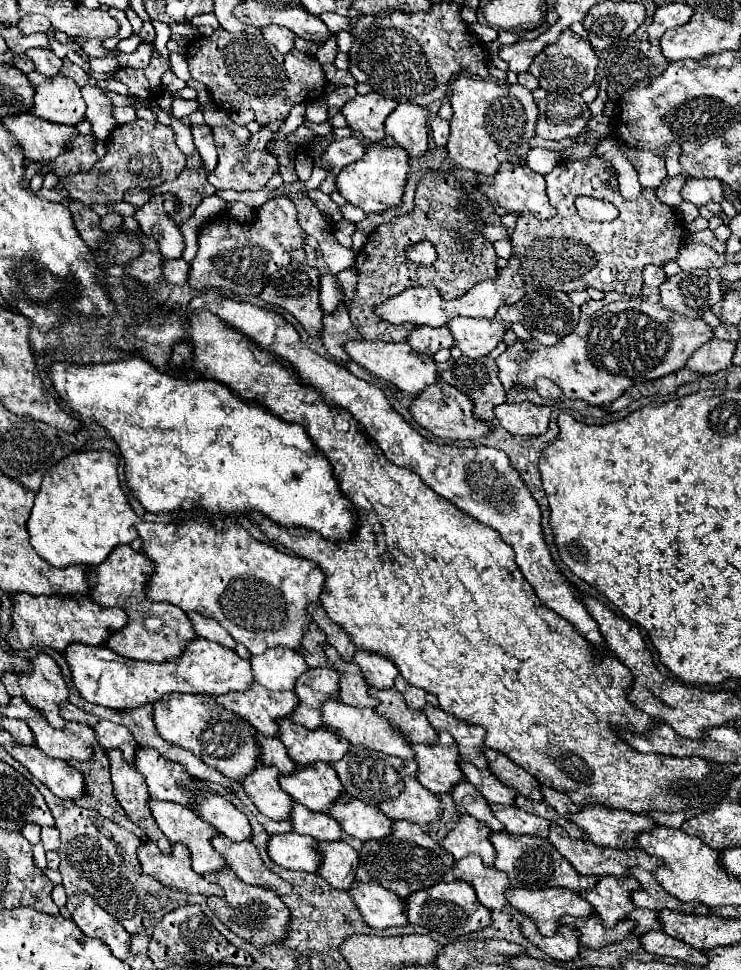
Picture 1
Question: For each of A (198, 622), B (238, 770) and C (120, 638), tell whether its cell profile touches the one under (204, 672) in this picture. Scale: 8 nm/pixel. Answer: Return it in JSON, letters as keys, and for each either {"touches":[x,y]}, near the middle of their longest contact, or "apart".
{"A":{"touches":[216,641]},"B":{"touches":[183,693]},"C":{"touches":[146,660]}}

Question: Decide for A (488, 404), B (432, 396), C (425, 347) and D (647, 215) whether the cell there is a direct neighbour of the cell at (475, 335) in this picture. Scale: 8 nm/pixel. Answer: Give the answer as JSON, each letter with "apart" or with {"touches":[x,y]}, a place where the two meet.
{"A":{"touches":[473,358]},"B":"apart","C":{"touches":[451,334]},"D":{"touches":[470,317]}}

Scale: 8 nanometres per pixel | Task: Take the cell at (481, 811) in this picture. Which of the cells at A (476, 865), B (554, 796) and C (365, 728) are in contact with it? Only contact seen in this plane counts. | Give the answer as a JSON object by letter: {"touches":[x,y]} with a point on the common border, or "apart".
{"A":"apart","B":"apart","C":"apart"}

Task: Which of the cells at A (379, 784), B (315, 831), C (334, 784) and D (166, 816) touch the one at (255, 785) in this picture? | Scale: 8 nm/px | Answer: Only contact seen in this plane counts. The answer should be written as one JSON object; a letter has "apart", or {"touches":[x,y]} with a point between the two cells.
{"A":"apart","B":{"touches":[290,810]},"C":{"touches":[284,790]},"D":"apart"}

